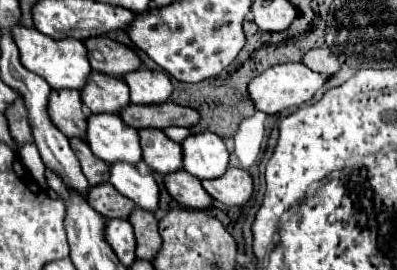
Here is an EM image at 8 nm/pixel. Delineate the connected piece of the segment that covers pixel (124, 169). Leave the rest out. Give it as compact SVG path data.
M115 162L109 166L109 182L129 200L135 202L135 206L143 210L157 210L159 204L159 188L151 174L141 174L137 166Z

